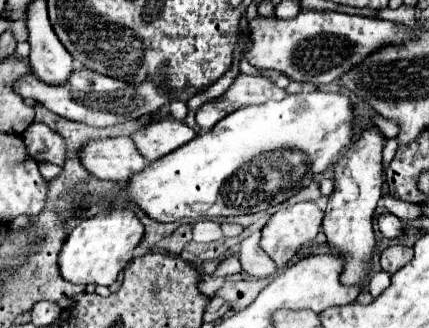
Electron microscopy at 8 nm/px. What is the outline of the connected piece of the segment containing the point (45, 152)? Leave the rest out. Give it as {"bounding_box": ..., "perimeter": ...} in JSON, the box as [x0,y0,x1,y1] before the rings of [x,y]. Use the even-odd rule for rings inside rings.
{"bounding_box":[22,122,66,166],"perimeter":[[[32,122],[22,134],[24,144],[28,144],[28,152],[40,160],[48,160],[52,164],[62,166],[66,162],[66,140],[56,130],[42,122]]]}

